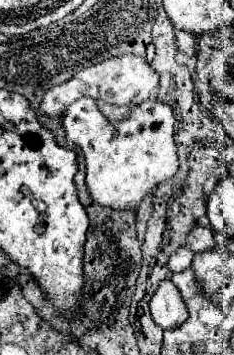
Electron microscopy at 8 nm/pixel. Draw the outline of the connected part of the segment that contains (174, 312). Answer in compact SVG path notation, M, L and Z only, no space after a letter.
M165 278L159 284L157 292L149 302L149 308L151 308L151 318L163 330L177 328L179 324L183 324L183 318L187 318L187 308L183 304L183 298L169 278Z

